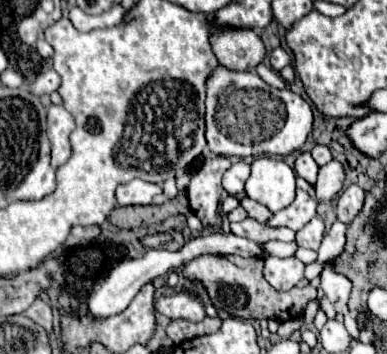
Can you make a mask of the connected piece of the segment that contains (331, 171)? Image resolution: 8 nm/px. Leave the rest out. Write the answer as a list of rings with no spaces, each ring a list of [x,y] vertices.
[[[333,159],[327,165],[323,165],[319,169],[319,179],[315,185],[315,193],[317,193],[317,201],[333,201],[337,197],[337,193],[343,189],[343,181],[345,181],[345,167],[341,165],[341,161]]]

